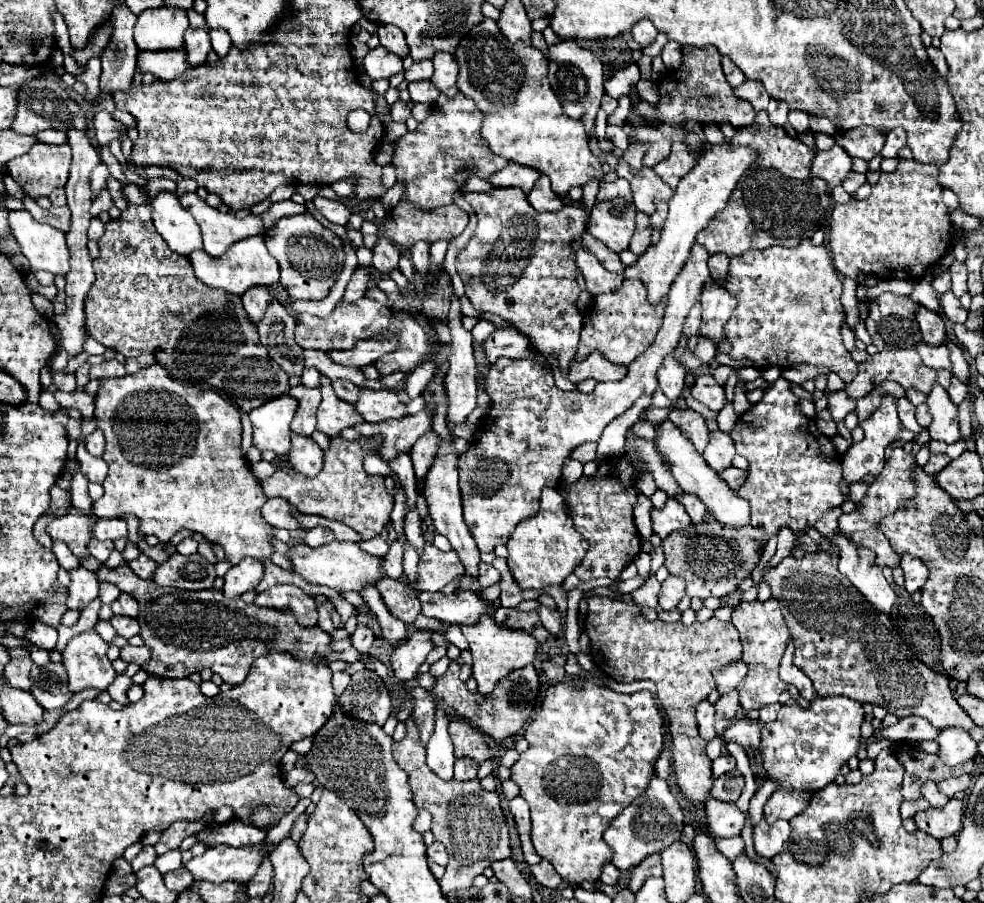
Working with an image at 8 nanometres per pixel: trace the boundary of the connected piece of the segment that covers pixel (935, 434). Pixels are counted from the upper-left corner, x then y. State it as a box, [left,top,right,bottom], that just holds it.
[927,383,961,443]

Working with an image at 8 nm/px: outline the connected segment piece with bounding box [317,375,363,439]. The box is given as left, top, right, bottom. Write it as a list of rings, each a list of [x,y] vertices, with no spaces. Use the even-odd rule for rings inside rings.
[[[325,375],[321,377],[321,393],[323,401],[317,411],[317,431],[325,433],[329,439],[335,439],[341,435],[343,429],[363,423],[363,417],[351,403],[337,399],[331,387],[331,379]]]

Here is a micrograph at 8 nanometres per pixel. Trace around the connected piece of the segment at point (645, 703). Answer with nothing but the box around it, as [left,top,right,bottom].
[511,681,663,883]

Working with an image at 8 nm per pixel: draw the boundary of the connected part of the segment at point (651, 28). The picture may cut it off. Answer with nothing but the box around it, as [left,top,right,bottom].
[631,21,657,47]

